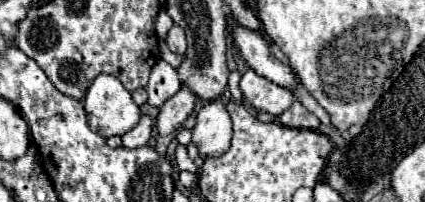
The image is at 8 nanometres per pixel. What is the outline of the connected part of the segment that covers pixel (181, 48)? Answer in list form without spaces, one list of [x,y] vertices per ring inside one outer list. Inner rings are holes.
[[[173,25],[171,29],[169,29],[169,33],[167,33],[167,45],[169,45],[169,49],[175,53],[175,55],[183,55],[185,53],[185,49],[187,49],[187,41],[185,41],[185,33],[183,33],[183,29],[179,27],[179,25]]]

